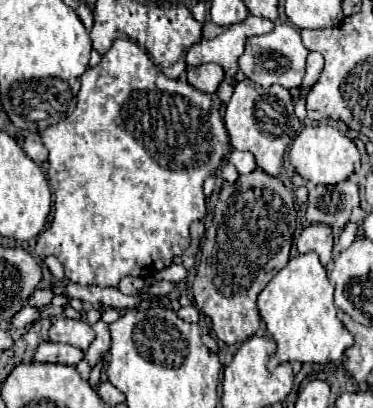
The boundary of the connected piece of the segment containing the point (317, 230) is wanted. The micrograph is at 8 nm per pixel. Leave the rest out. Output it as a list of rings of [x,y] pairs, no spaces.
[[[310,224],[302,230],[296,246],[300,254],[316,252],[320,256],[320,262],[326,266],[332,260],[332,246],[334,246],[332,228],[326,224]]]

